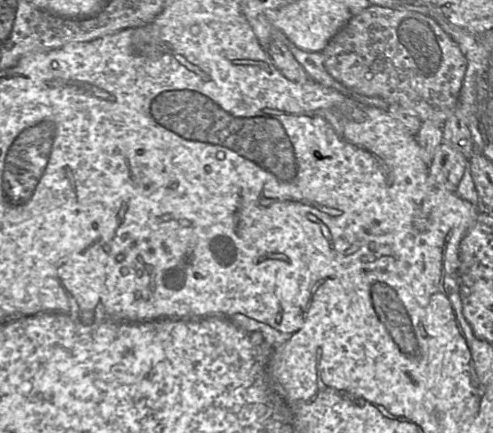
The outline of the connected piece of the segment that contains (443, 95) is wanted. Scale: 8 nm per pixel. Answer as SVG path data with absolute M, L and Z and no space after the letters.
M370 5L330 40L322 51L326 71L344 87L362 96L380 97L412 111L422 122L442 126L458 105L467 61L456 42L431 17L409 10Z

